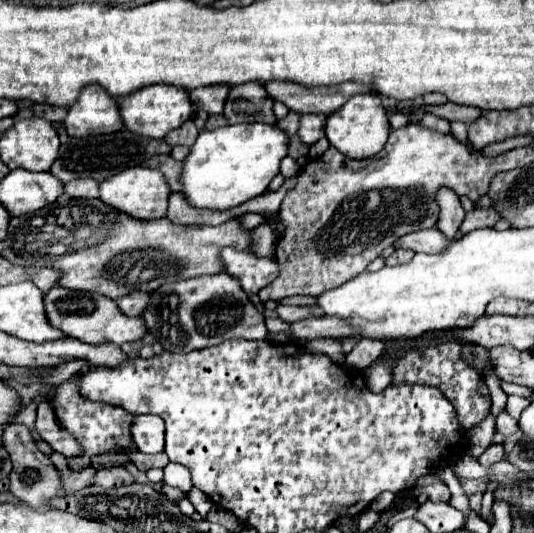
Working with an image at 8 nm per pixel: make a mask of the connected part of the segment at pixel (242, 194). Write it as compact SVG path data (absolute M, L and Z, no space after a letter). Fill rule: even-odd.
M263 122L203 130L181 162L181 194L195 208L225 210L239 206L267 190L279 172L281 158L287 156L287 144L289 138L283 130Z

